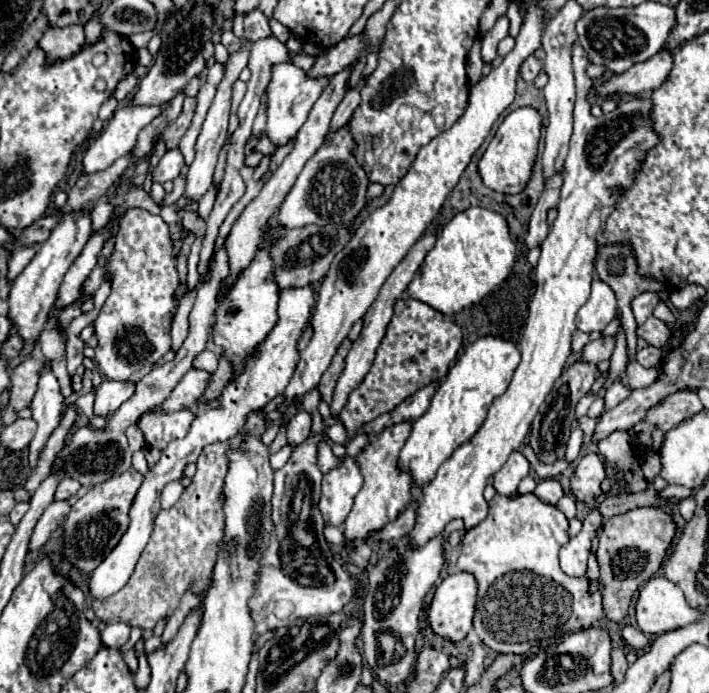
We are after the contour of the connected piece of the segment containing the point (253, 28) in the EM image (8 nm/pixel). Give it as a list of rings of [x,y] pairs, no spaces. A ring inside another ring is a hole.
[[[252,10],[244,18],[244,38],[256,42],[256,40],[262,40],[264,36],[272,36],[268,18],[260,10]]]

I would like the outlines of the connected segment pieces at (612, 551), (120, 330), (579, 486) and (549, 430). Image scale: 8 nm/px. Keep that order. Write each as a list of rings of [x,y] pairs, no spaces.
[[[636,508],[626,514],[612,516],[604,522],[602,534],[598,536],[596,558],[600,564],[600,588],[604,596],[606,618],[620,622],[630,606],[632,594],[644,586],[652,576],[660,572],[666,552],[676,536],[676,522],[670,514],[660,508]]]
[[[132,208],[126,212],[126,216],[120,222],[120,230],[116,234],[112,256],[108,256],[106,280],[110,280],[112,292],[96,318],[96,338],[98,338],[96,360],[98,360],[100,372],[104,372],[110,380],[138,382],[142,376],[146,376],[154,368],[154,364],[172,346],[170,328],[180,304],[180,300],[174,298],[180,286],[180,274],[176,268],[178,256],[172,252],[172,248],[174,248],[174,242],[170,238],[170,228],[160,214],[156,216],[140,208]]]
[[[586,454],[578,460],[574,476],[570,480],[572,494],[576,496],[576,500],[592,506],[598,500],[602,500],[600,484],[604,482],[604,478],[606,478],[606,470],[602,458],[598,454]]]
[[[574,362],[572,366],[568,366],[562,376],[556,380],[552,392],[548,394],[548,398],[544,400],[544,404],[540,406],[534,422],[532,422],[532,430],[530,430],[530,438],[528,444],[532,446],[536,458],[542,464],[554,464],[556,460],[564,458],[566,454],[566,442],[570,438],[570,430],[572,430],[572,422],[576,418],[576,404],[578,400],[590,392],[594,380],[596,380],[596,366],[592,364],[584,364],[584,362]]]

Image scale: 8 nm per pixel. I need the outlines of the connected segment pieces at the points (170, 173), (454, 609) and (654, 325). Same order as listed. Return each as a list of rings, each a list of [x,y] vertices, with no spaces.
[[[172,148],[162,156],[158,166],[154,168],[154,182],[164,184],[168,180],[174,180],[176,176],[180,176],[182,168],[184,168],[184,156],[180,148]]]
[[[468,572],[446,576],[432,598],[428,620],[432,630],[452,642],[460,642],[472,630],[476,612],[476,578]]]
[[[650,316],[650,318],[646,320],[646,324],[638,328],[638,336],[644,338],[650,346],[664,348],[664,346],[668,344],[672,332],[668,330],[668,326],[666,326],[662,320],[658,320],[656,316]]]

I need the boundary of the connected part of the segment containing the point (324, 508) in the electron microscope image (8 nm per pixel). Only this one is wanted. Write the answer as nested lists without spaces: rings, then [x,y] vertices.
[[[354,456],[342,458],[342,464],[322,480],[322,496],[320,496],[320,512],[324,516],[326,526],[342,526],[348,512],[352,510],[354,496],[362,488],[362,472],[356,464]]]

